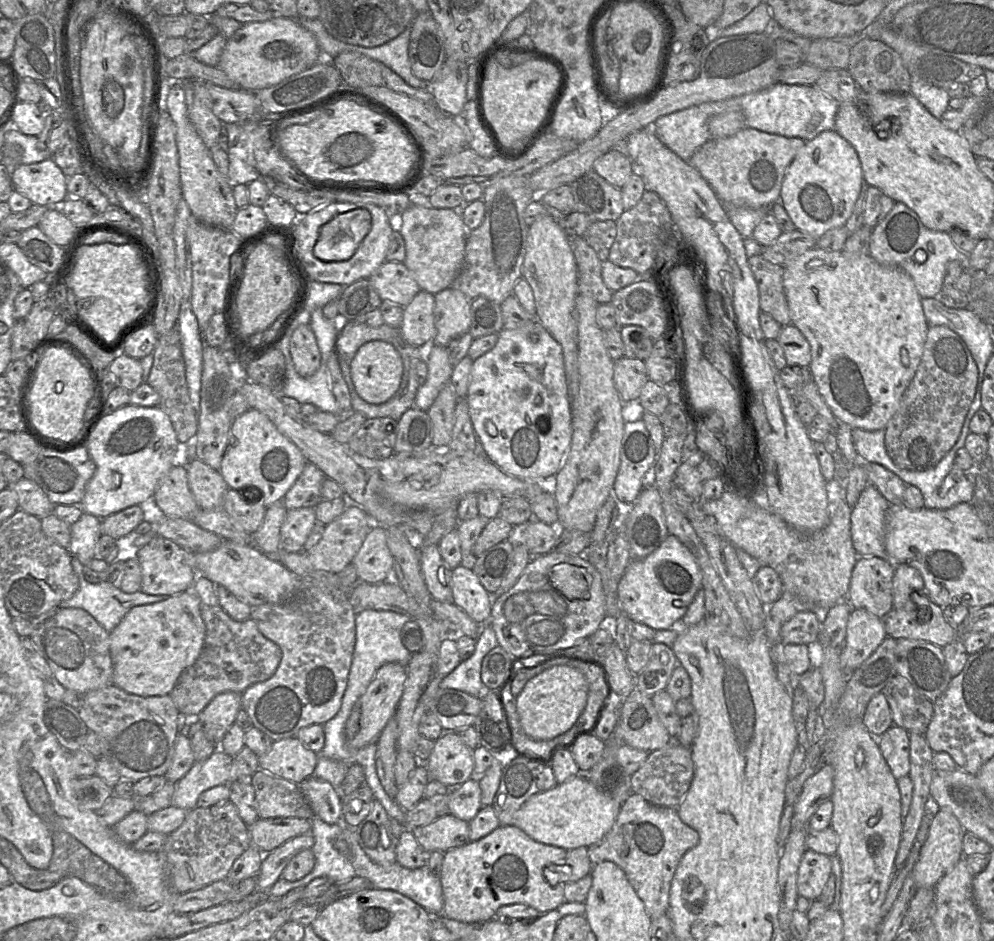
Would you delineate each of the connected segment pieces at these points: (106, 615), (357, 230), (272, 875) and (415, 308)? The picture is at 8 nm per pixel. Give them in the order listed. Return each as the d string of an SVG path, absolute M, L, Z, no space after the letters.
M72 555L72 567L79 580L79 588L74 595L59 603L59 608L81 608L87 611L93 618L110 633L122 620L122 618L130 611L131 608L143 604L151 604L165 600L169 595L152 595L141 591L134 593L125 593L116 585L109 581L100 581L99 583L88 582L83 575L83 564L79 559Z
M356 209L337 214L320 229L314 246L315 257L323 261L349 259L371 227L371 216L366 210Z
M309 832L296 836L278 848L264 854L264 858L257 875L257 892L269 897L270 888L280 879L289 861L299 852L312 849L315 839Z
M421 290L403 307L403 319L399 329L410 345L426 349L432 344L436 335L434 305L434 294Z

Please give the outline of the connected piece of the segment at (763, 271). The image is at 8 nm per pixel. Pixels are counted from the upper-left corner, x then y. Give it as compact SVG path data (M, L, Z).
M760 253L748 258L758 284L760 309L770 314L782 327L791 324L783 287L784 265L772 263Z

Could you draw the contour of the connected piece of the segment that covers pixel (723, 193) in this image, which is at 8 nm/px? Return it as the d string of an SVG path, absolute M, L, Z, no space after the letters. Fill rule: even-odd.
M745 127L732 136L710 138L688 162L709 183L723 205L765 209L780 201L787 167L806 142L799 137L786 137Z

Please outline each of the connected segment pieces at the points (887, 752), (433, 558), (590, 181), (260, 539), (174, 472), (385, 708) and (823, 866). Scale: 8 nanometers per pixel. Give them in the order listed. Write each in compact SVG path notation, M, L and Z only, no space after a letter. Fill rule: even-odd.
M892 725L877 738L879 749L893 776L898 780L910 772L909 733Z
M438 544L419 549L420 568L432 599L452 603L451 570L441 557Z
M593 169L571 184L574 211L589 215L592 221L616 221L624 212L621 189L609 184Z
M283 500L266 508L259 528L252 534L252 544L266 555L275 555L279 550L280 529L287 509Z
M175 464L159 482L154 500L167 517L193 520L201 509L189 488L187 468Z
M396 662L386 663L376 671L366 692L354 705L346 722L345 734L349 747L361 749L369 744L377 743L382 730L396 714L407 676L407 667Z
M806 849L798 868L797 893L810 901L817 900L829 879L831 858Z

